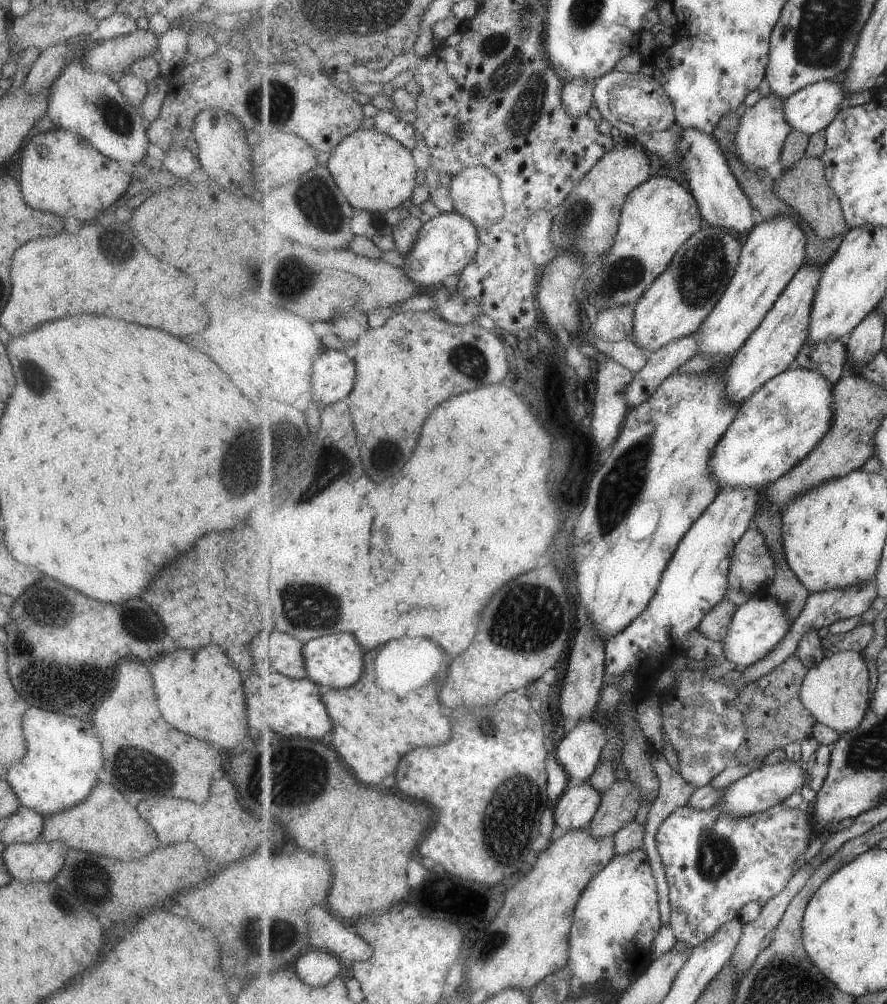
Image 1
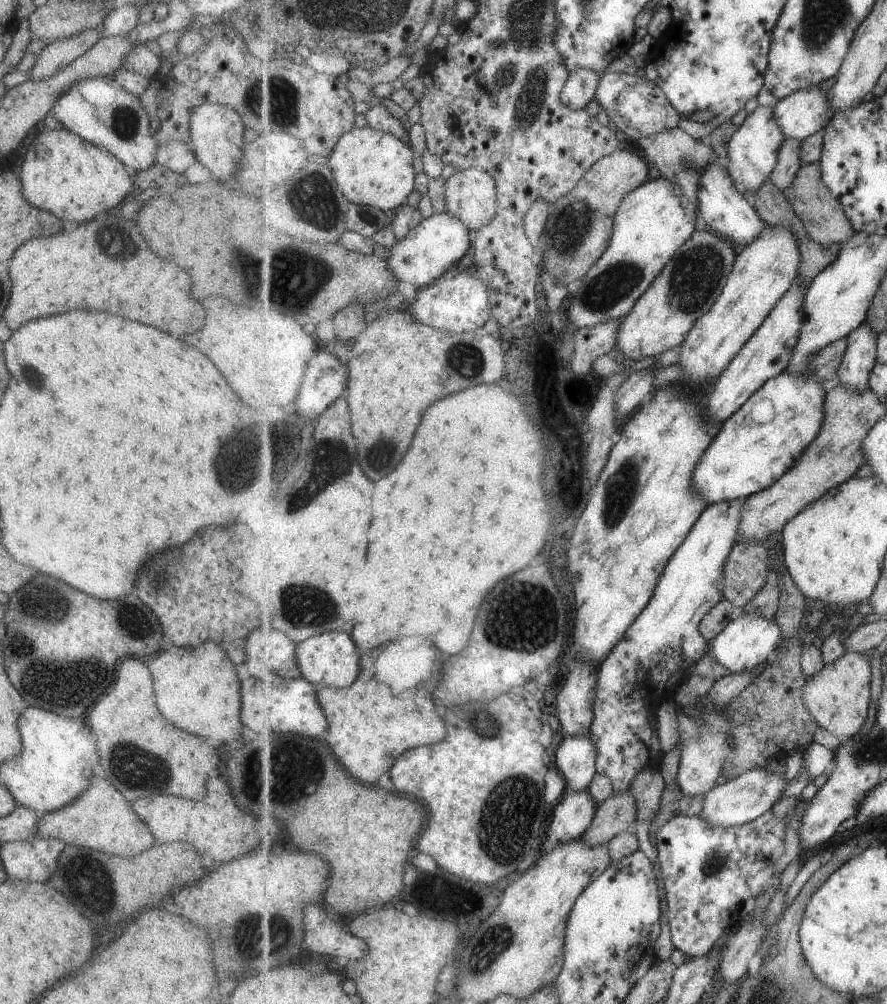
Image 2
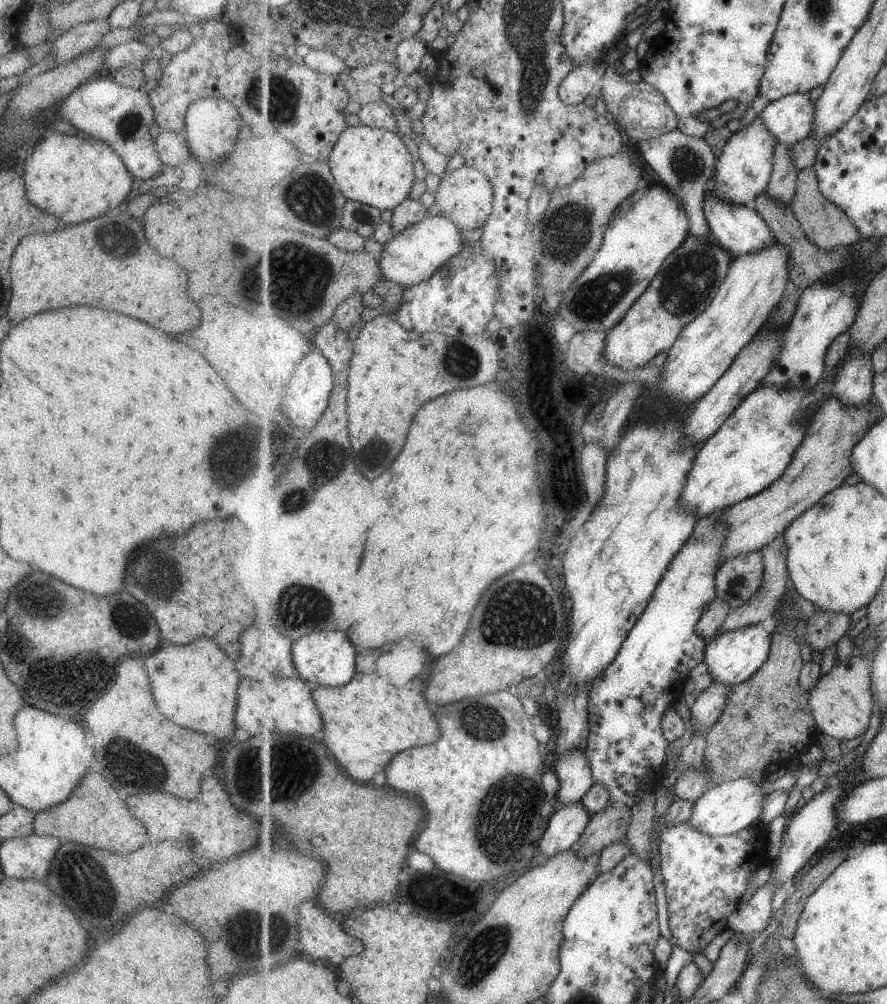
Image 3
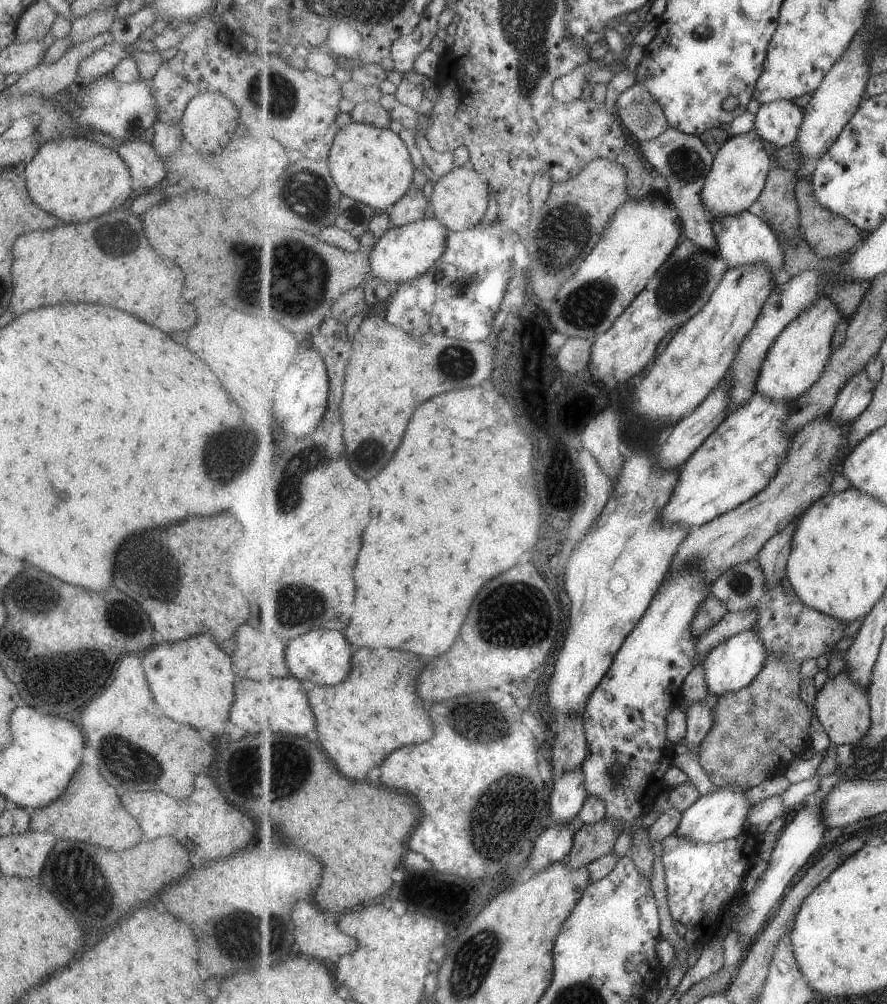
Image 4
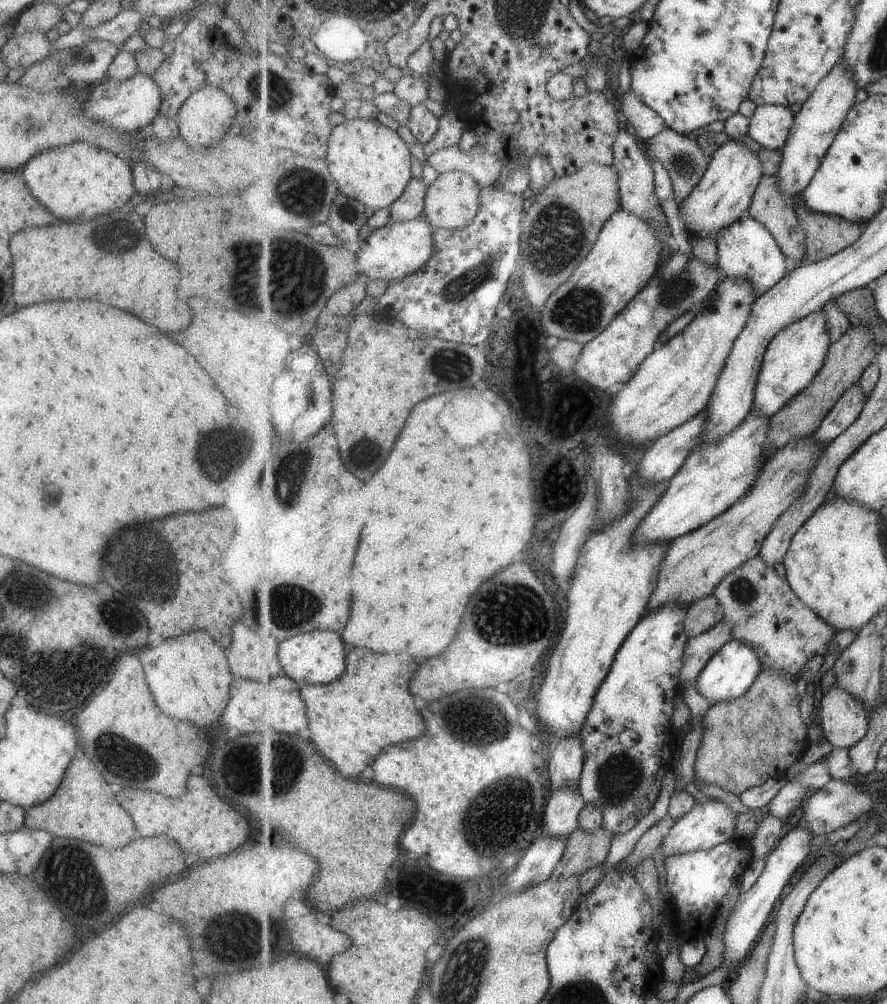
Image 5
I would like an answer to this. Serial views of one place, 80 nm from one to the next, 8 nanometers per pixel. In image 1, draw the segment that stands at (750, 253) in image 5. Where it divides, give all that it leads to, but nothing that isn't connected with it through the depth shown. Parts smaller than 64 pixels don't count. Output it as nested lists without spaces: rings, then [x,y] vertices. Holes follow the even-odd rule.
[[[687,128],[679,142],[679,156],[681,156],[681,166],[686,174],[687,185],[699,202],[705,224],[717,228],[727,228],[736,235],[753,232],[757,226],[753,220],[753,204],[745,195],[740,181],[730,168],[723,150],[713,134],[701,132],[697,128]]]

